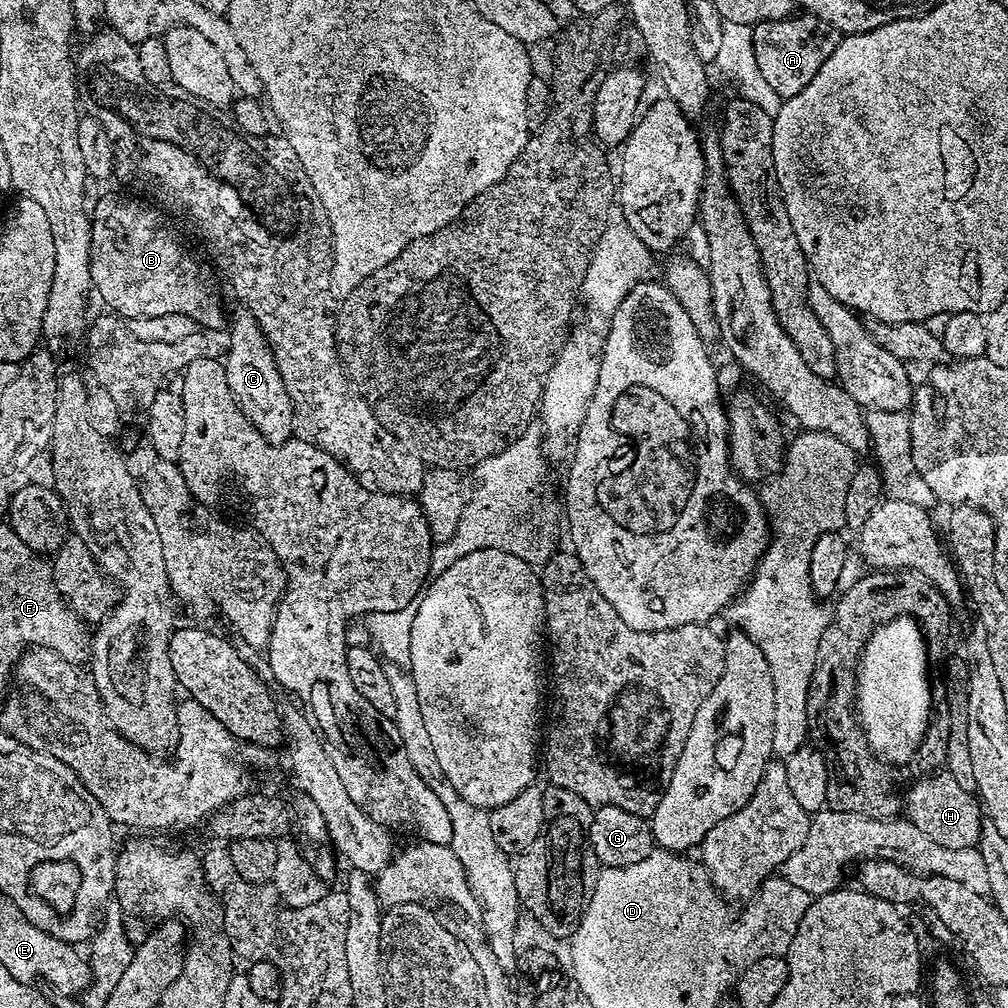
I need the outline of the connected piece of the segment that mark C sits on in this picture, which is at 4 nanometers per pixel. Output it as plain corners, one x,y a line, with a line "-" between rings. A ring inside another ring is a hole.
240,310
236,317
231,317
230,328
232,333
228,336
228,348
226,344
226,356
228,360
223,361
226,382
230,386
230,394
234,402
246,414
246,418
253,424
271,444
285,444
294,436
294,417
292,414
292,403
290,394
286,394
286,386
282,386
282,374
278,374
276,359
272,353
272,347
268,345
268,339
262,334
262,330
257,326
256,320
247,312

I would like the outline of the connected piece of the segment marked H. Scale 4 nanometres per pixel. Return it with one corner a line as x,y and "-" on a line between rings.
941,770
935,774
924,774
919,777
921,780
909,790
908,796
903,797
902,812
906,819
914,826
918,826
918,830
922,830
922,834
926,834
926,838
930,838
930,842
938,842
938,846
946,846
946,850
966,850
967,848
976,848
980,843
980,834
982,829
982,805
975,795
966,790
962,790
962,786
958,786
958,782
954,782
954,778
947,772

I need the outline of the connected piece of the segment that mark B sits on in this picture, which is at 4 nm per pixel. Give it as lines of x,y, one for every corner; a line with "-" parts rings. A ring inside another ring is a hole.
104,196
96,209
91,209
90,274
95,295
100,295
115,315
128,320
154,314
186,314
201,329
225,327
224,304
211,274
180,245
164,221
165,213
152,208
136,200

